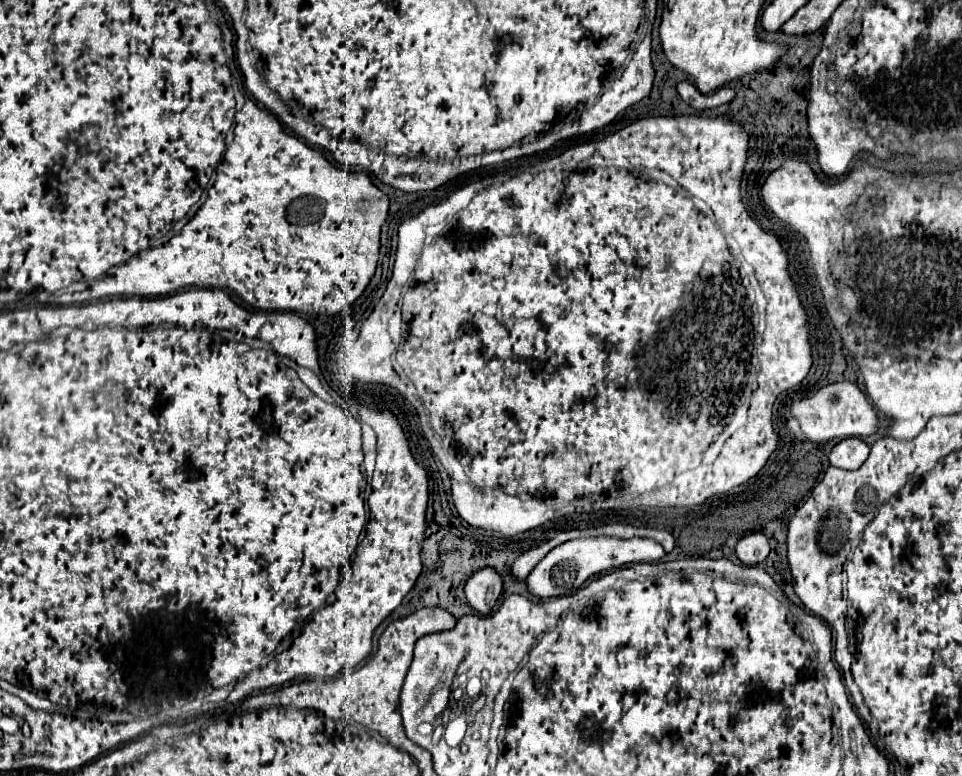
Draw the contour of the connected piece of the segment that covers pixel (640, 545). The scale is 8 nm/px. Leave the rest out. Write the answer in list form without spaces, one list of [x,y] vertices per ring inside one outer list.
[[[586,537],[586,539],[572,539],[558,547],[554,547],[528,575],[528,589],[538,597],[558,597],[558,595],[570,595],[576,593],[582,583],[606,569],[622,567],[628,563],[638,561],[660,561],[666,555],[666,551],[648,537],[632,537],[632,539],[616,539],[616,537]]]

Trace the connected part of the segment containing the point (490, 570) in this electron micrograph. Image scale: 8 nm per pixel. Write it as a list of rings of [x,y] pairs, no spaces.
[[[486,565],[470,575],[464,591],[472,609],[480,615],[488,615],[502,593],[502,575],[494,567]]]

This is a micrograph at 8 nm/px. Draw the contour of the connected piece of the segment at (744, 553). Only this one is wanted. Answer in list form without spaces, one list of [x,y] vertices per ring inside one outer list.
[[[762,531],[756,533],[748,533],[744,535],[738,545],[736,545],[736,555],[744,565],[756,565],[760,561],[764,561],[770,553],[770,545],[768,545],[768,537]]]

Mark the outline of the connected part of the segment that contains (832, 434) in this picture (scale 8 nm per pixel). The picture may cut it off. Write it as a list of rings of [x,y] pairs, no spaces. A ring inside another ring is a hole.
[[[848,381],[824,385],[814,395],[792,403],[790,413],[800,423],[800,429],[806,435],[806,439],[816,443],[830,441],[830,439],[846,439],[846,437],[866,437],[878,429],[876,425],[878,417],[872,405],[868,403],[866,395],[858,389],[856,383],[848,383]]]

